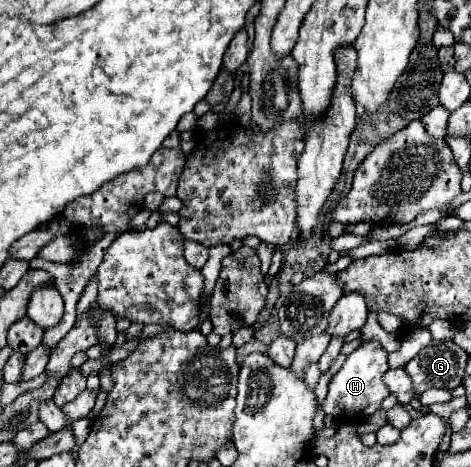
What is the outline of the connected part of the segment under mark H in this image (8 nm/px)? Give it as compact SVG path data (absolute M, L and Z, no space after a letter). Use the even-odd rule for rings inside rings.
M364 341L354 353L348 355L342 369L332 377L328 385L328 395L322 403L322 411L334 419L354 419L364 421L374 411L382 407L382 401L390 395L384 385L384 373L388 371L388 353L378 341Z

